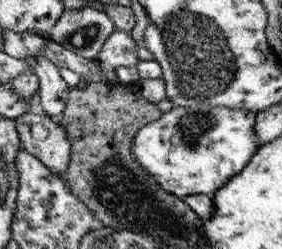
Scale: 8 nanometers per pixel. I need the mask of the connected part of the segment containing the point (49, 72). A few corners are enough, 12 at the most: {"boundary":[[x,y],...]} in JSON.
{"boundary":[[44,54],[24,58],[42,114],[60,123],[70,88]]}

